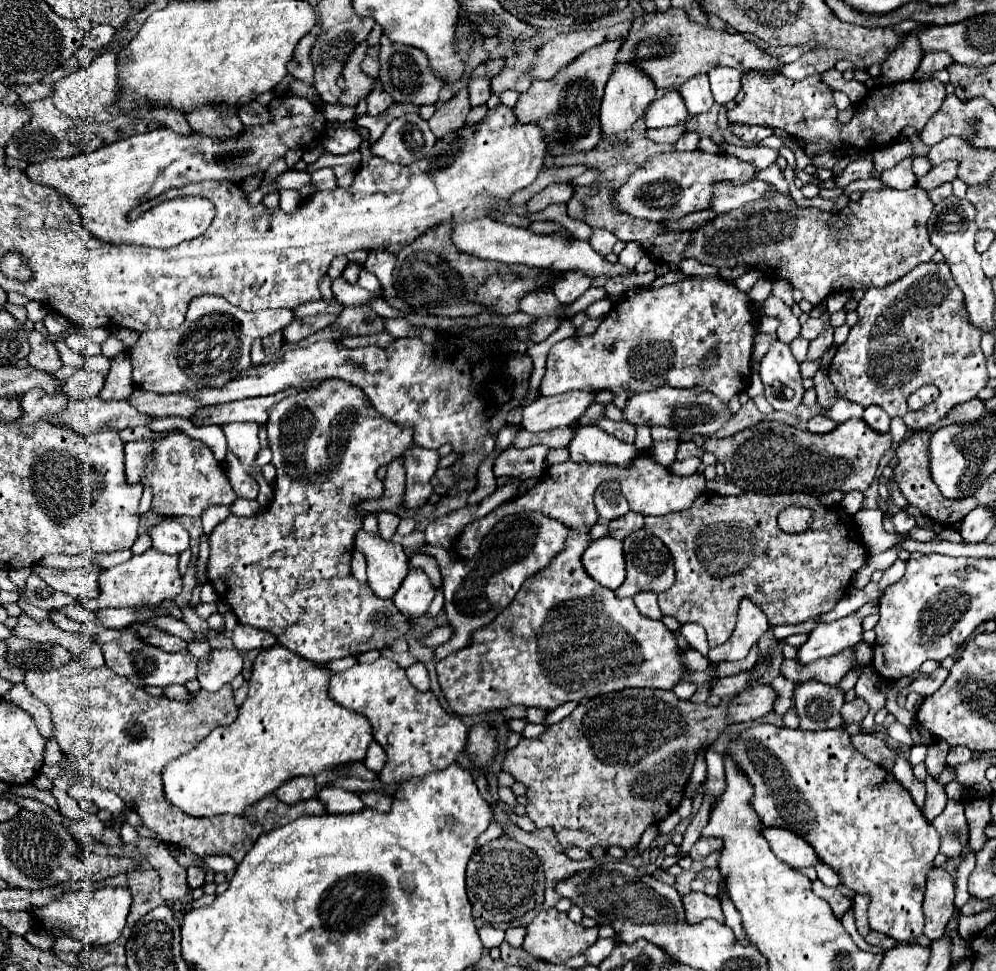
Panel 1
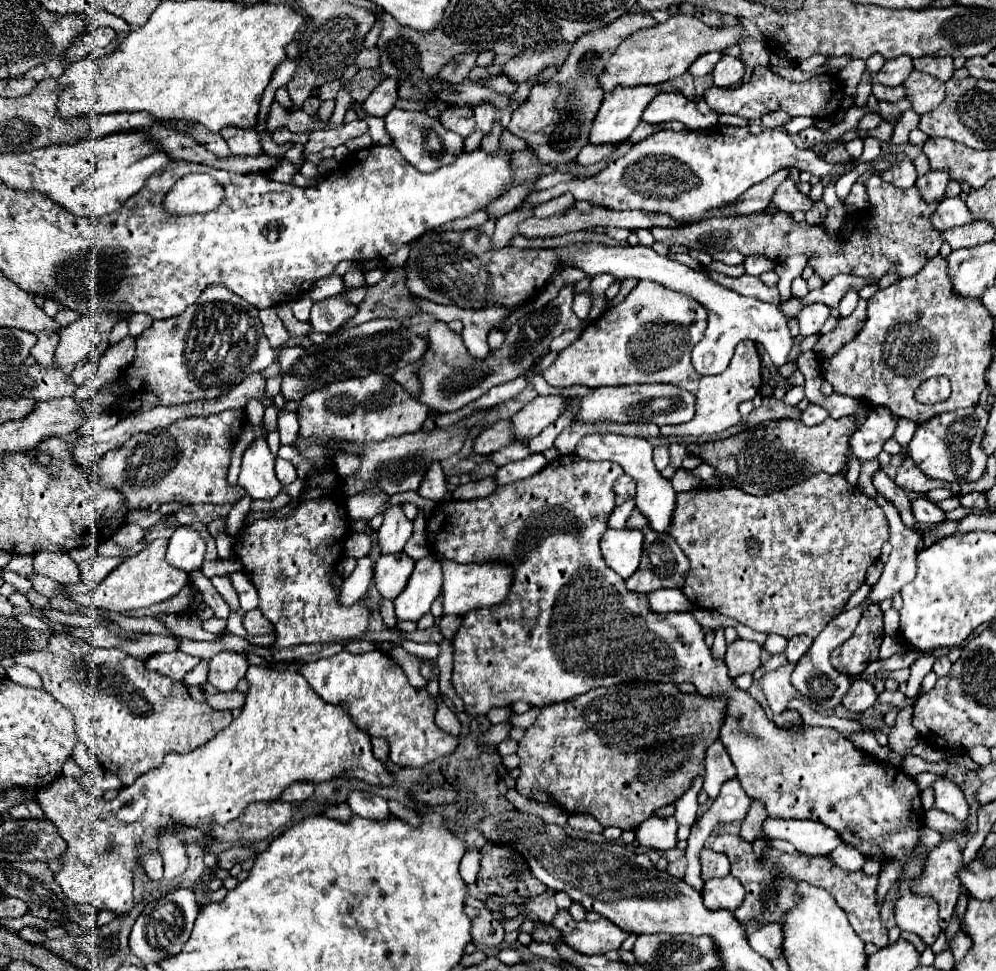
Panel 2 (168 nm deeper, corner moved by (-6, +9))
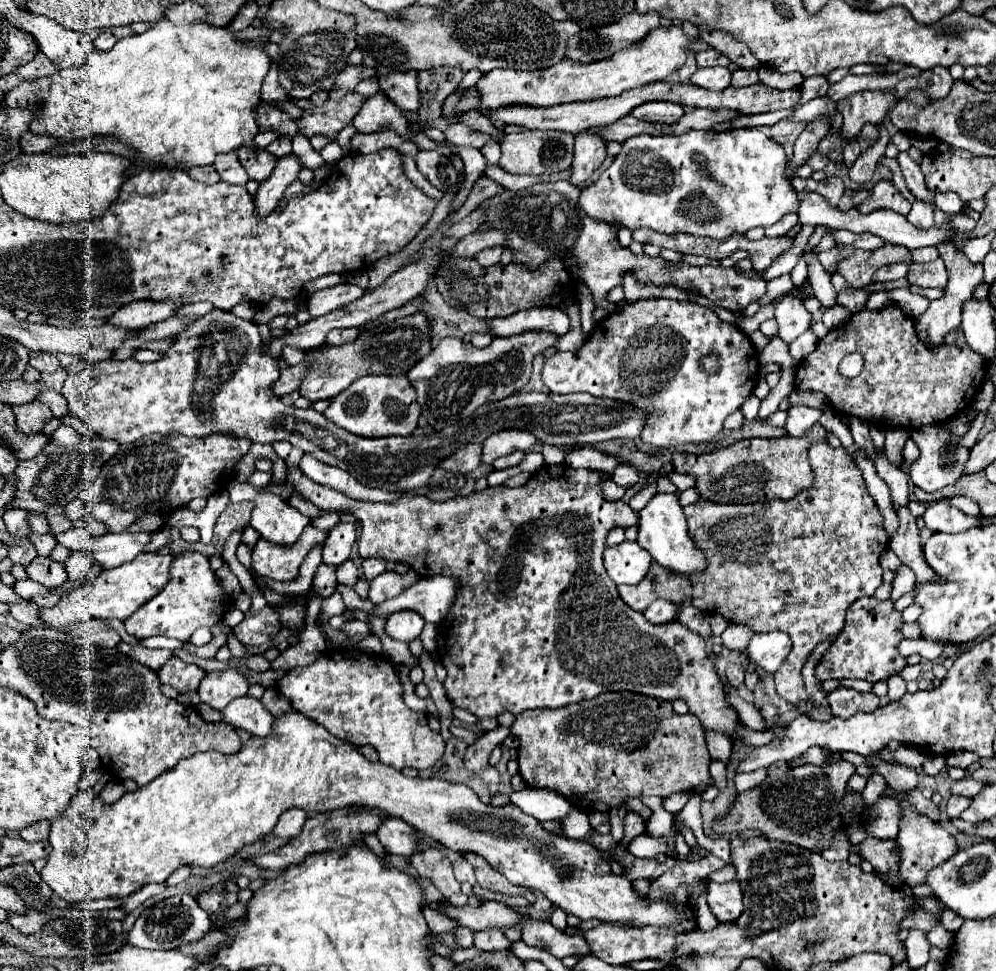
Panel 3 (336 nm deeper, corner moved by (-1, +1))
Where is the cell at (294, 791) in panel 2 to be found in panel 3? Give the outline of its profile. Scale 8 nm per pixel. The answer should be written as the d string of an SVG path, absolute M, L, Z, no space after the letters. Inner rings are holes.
M298 808L286 810L280 816L278 824L274 826L274 834L282 836L282 838L296 838L302 832L302 826L304 826L306 818L308 818L308 814L304 810L298 810Z

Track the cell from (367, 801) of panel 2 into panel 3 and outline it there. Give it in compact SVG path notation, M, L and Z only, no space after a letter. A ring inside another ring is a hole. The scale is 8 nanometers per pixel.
M384 818L382 824L376 830L378 840L390 854L400 854L400 856L412 856L414 850L418 848L420 836L414 832L410 824L406 824L400 818Z

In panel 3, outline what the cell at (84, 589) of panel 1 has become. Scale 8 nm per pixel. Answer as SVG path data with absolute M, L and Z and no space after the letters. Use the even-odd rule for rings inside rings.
M36 556L32 560L32 564L26 566L26 574L34 582L40 582L48 588L58 588L68 580L68 574L66 574L62 564L54 562L52 558L42 558L42 556Z

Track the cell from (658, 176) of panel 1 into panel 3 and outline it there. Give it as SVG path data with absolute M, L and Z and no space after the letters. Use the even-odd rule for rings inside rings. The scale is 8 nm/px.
M740 128L728 132L696 130L682 136L632 136L624 140L622 152L614 164L600 174L596 182L580 190L580 208L602 222L620 222L636 230L648 226L662 234L686 232L726 240L730 234L746 234L756 226L770 226L784 214L798 210L796 192L790 180L784 180L786 152L782 144L764 136L758 128Z

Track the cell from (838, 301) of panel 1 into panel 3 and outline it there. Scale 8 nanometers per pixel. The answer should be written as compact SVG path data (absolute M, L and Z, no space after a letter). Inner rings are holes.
M836 304L836 306L832 306L830 310L826 310L824 312L824 316L822 316L822 322L826 324L826 328L828 330L834 330L836 326L842 326L844 322L848 322L848 318L852 316L852 312L848 312L842 304Z

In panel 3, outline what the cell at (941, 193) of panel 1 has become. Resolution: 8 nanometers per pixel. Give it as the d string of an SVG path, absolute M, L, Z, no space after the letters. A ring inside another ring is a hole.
M938 192L936 194L936 208L940 208L946 214L958 214L964 208L964 202L960 200L960 196L956 196L952 192Z

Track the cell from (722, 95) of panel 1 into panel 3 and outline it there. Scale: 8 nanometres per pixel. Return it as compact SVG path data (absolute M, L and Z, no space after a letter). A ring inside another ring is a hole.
M698 68L692 76L692 84L706 90L724 90L730 86L732 72L728 68Z

